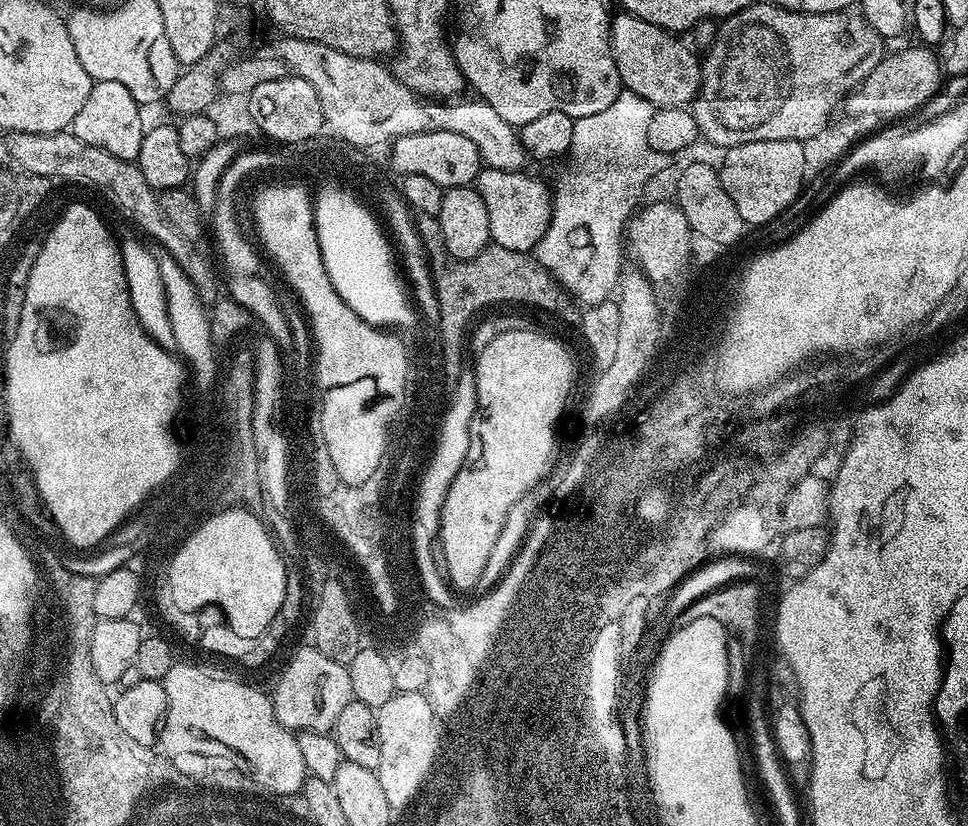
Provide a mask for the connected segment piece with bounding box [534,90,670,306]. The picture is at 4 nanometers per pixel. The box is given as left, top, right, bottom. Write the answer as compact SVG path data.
M622 90L618 94L618 98L614 98L614 102L610 102L610 106L606 106L606 110L602 110L599 112L599 114L590 114L586 118L582 118L581 120L574 119L574 138L572 139L572 150L570 153L570 161L572 160L572 165L568 168L568 173L565 174L564 177L560 180L560 185L555 185L554 188L554 195L552 198L552 217L550 218L550 226L546 230L546 234L542 234L542 238L538 243L536 243L536 247L534 249L534 255L536 257L536 260L539 262L542 267L544 267L545 270L548 271L551 276L556 279L560 283L560 287L564 289L565 292L568 293L569 296L575 298L581 305L584 306L591 306L594 304L601 304L602 301L609 299L617 291L618 285L620 283L620 273L622 271L622 263L620 264L620 248L622 252L622 245L625 243L626 240L626 225L630 219L630 217L637 211L638 205L641 203L640 195L644 192L644 183L647 182L648 179L651 178L651 176L656 176L659 174L660 171L663 170L664 167L667 166L668 162L670 162L669 157L667 155L664 155L662 153L658 153L654 151L650 145L648 145L647 142L647 131L649 129L650 120L653 116L654 109L652 107L652 104L650 102L646 102L646 98L638 98L638 94L634 94L633 92Z

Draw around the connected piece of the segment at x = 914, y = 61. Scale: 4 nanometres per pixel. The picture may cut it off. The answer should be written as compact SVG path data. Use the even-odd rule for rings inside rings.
M931 47L900 48L897 52L889 51L884 59L870 70L855 92L849 92L842 108L849 117L867 118L866 116L904 116L915 108L920 108L940 88L942 77L941 63L937 53Z

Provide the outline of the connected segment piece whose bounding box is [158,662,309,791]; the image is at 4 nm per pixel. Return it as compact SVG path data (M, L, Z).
M177 662L162 683L168 703L168 712L158 733L163 753L199 752L235 757L244 760L247 769L272 788L291 791L296 785L304 786L309 775L298 751L296 736L278 722L267 691L259 692L252 684L215 676L196 664L184 662Z

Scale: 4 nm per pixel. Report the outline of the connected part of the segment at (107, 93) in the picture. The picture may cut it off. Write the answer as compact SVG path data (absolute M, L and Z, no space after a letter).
M97 80L92 85L90 95L82 105L82 110L74 114L71 132L82 142L104 150L115 158L136 161L142 150L142 138L146 131L142 105L136 101L134 94L121 86L119 82Z

